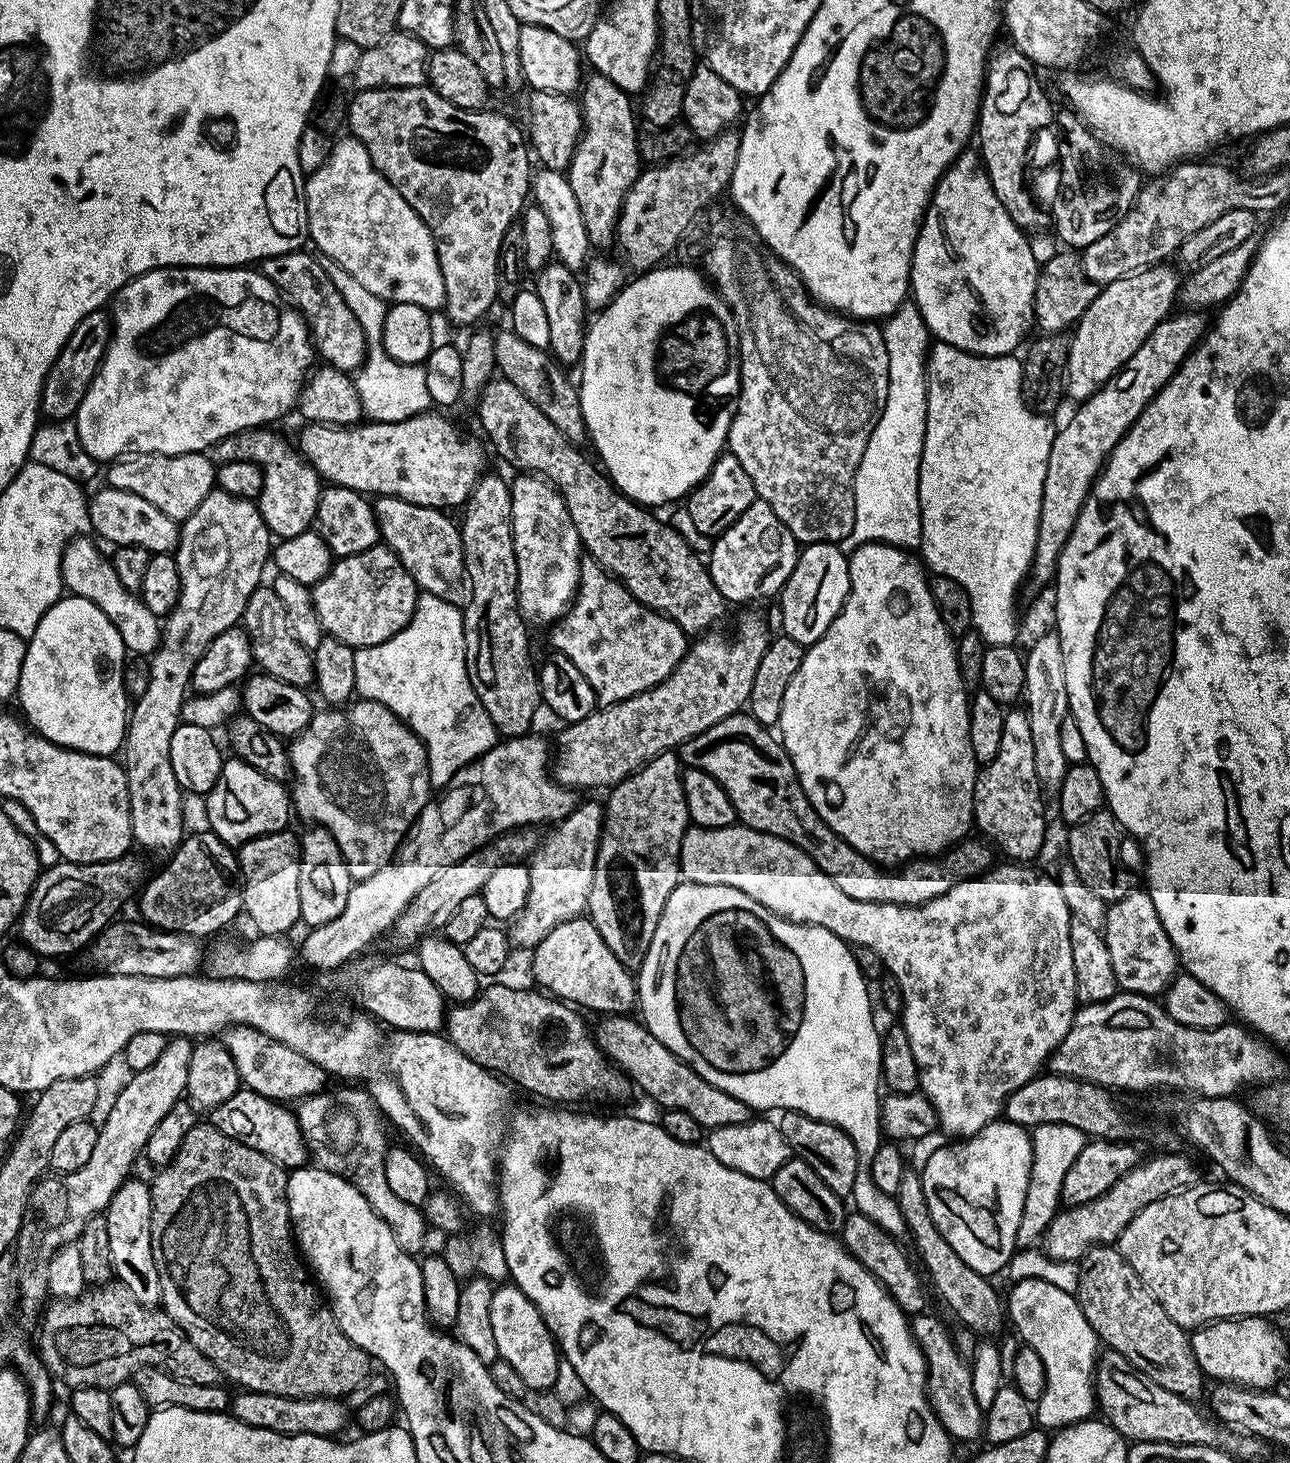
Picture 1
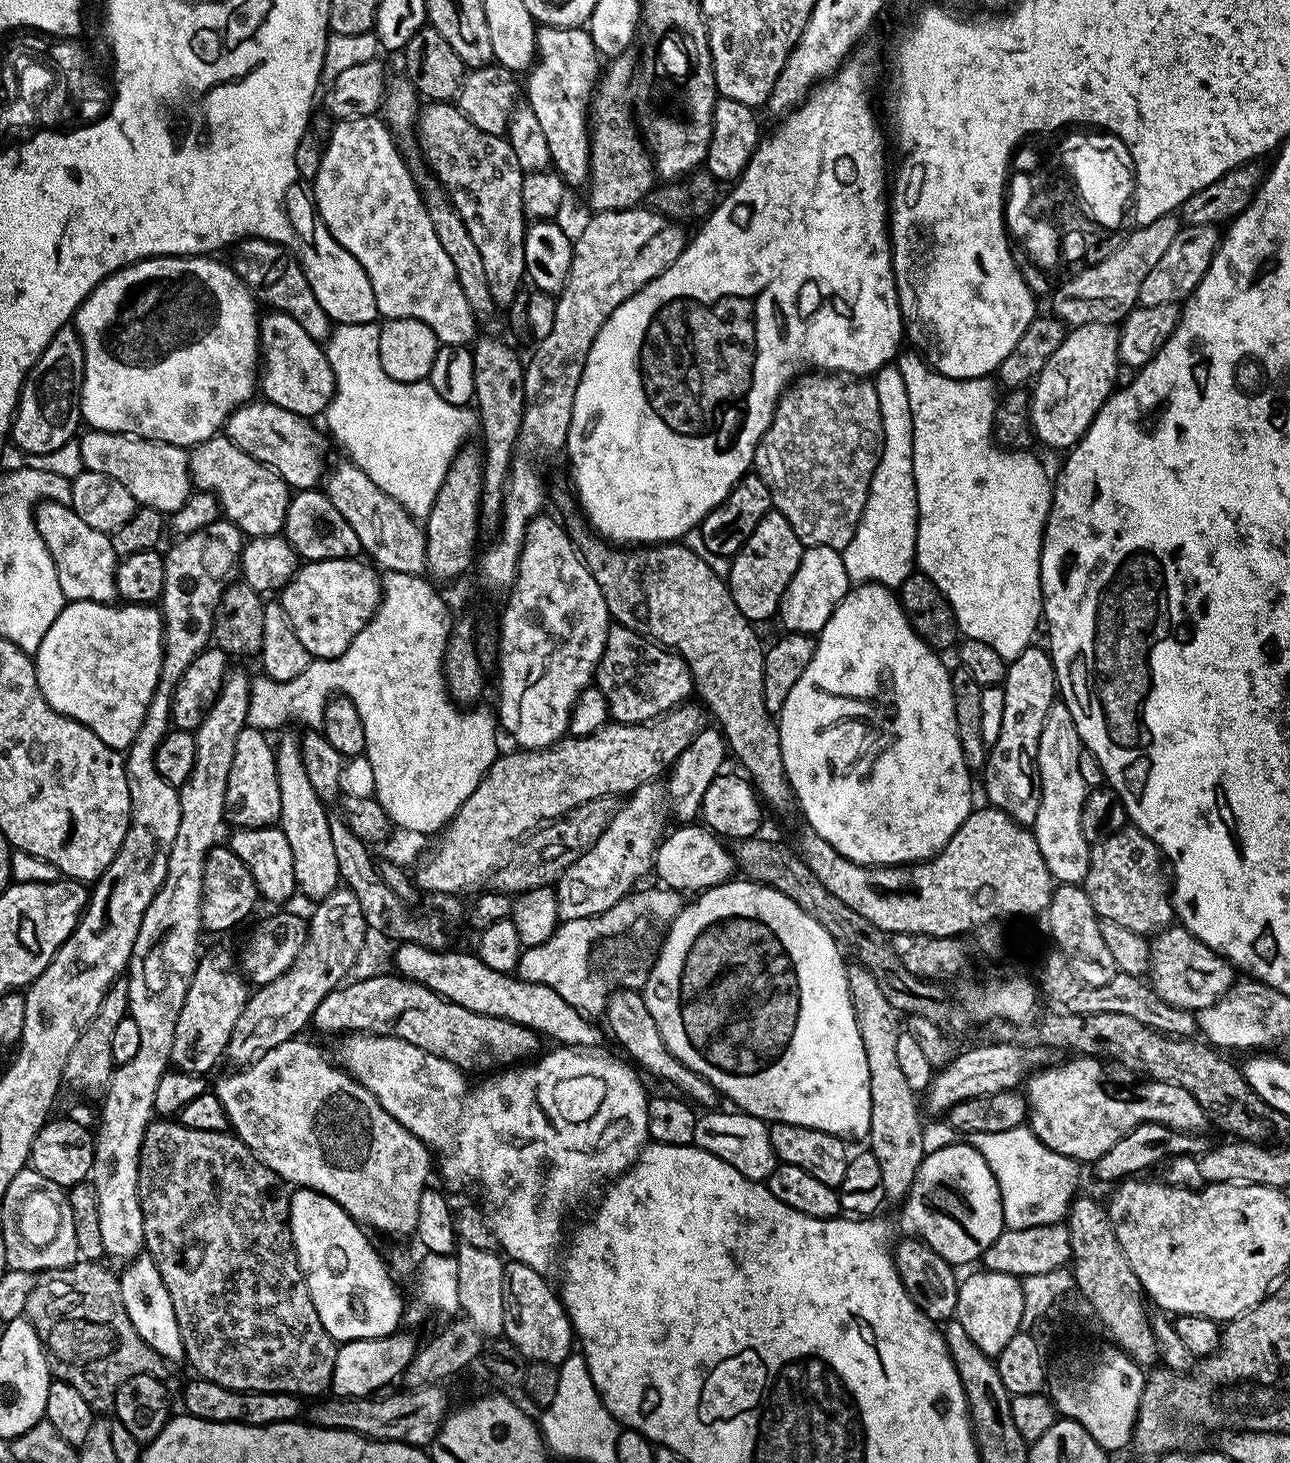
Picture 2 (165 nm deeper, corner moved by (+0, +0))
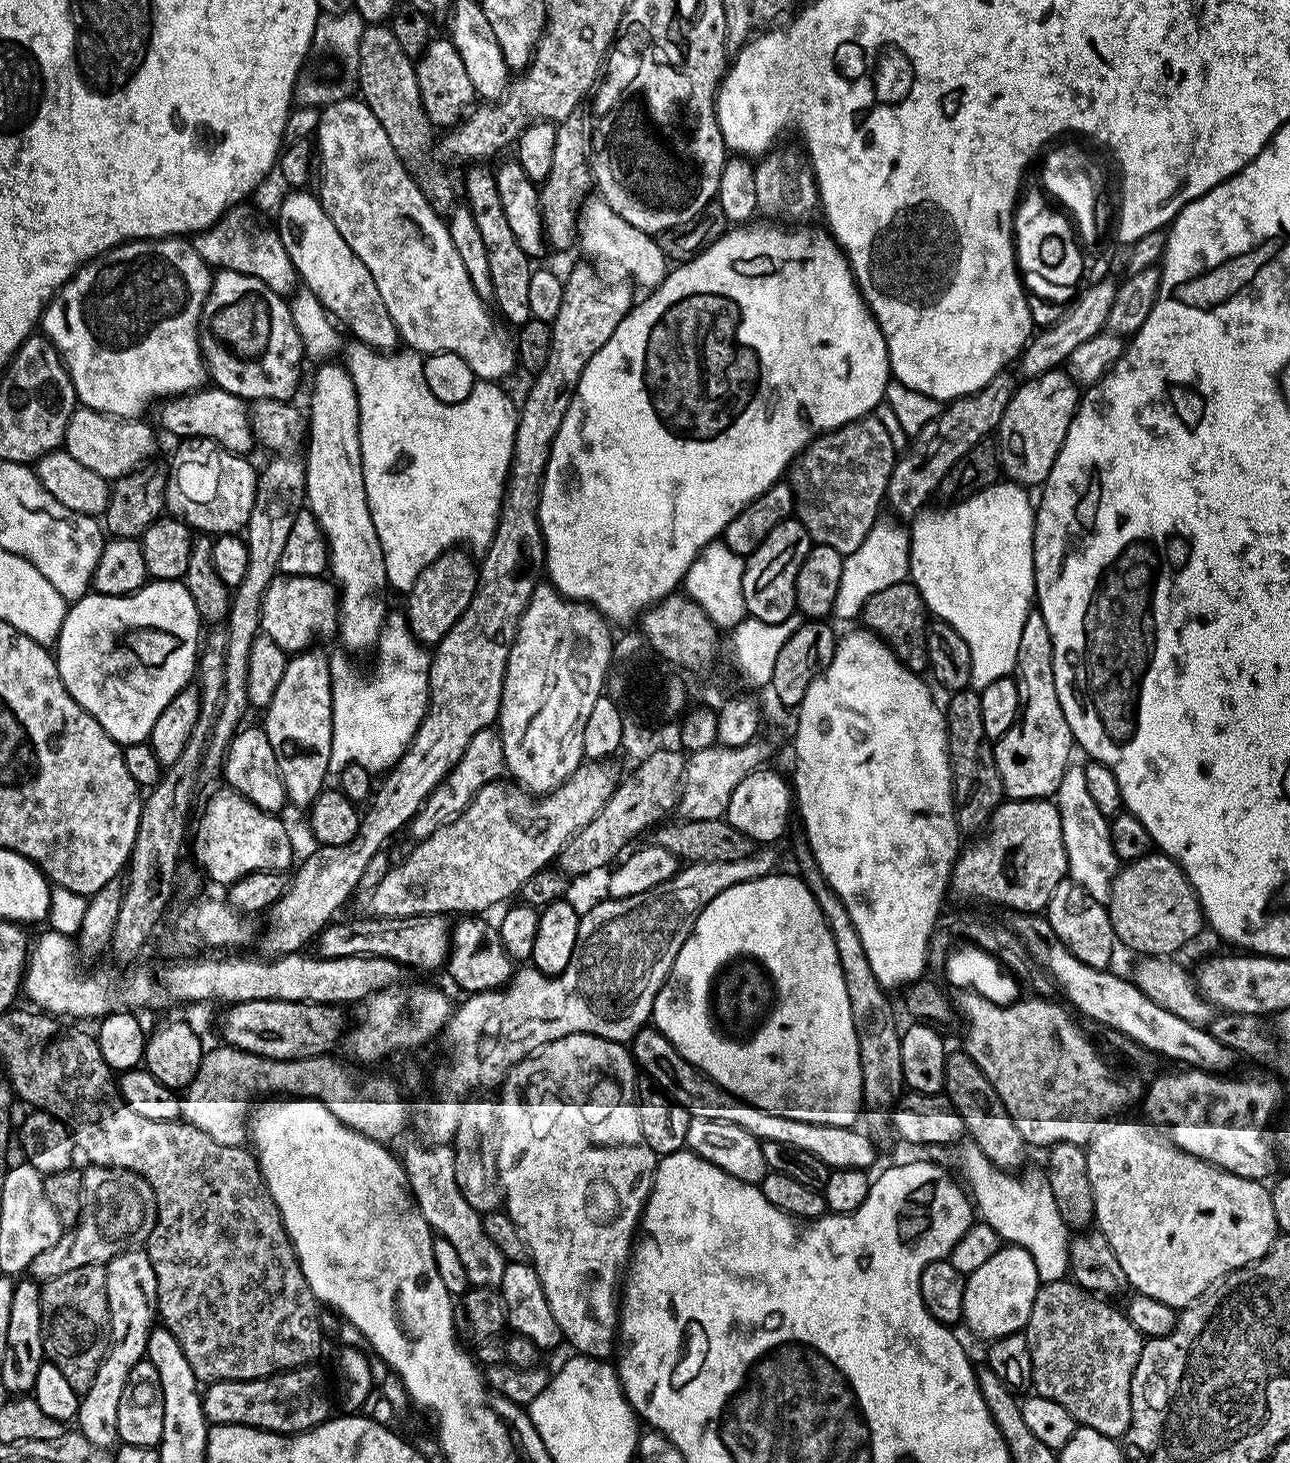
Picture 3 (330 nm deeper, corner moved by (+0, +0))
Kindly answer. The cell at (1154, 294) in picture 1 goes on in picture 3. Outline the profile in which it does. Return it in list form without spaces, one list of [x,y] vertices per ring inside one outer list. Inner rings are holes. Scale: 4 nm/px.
[[[1064,370],[1024,380],[1017,387],[998,429],[1000,467],[1009,481],[1025,486],[1043,485],[1058,458],[1058,450],[1062,450],[1062,442],[1066,442],[1066,430],[1070,430],[1081,395],[1076,381]]]

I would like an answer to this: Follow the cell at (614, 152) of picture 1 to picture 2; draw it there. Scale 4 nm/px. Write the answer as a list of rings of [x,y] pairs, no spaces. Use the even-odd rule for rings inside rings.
[[[541,27],[536,33],[538,59],[527,73],[527,107],[534,110],[534,118],[546,133],[550,146],[551,167],[559,172],[569,189],[589,179],[591,158],[590,102],[598,86],[602,67],[593,39],[585,27]]]

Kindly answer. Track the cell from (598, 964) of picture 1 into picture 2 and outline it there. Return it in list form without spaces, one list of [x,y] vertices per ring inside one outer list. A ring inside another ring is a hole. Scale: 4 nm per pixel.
[[[622,988],[619,992],[612,993],[612,999],[608,1001],[606,1017],[612,1023],[612,1032],[616,1035],[621,1046],[628,1052],[636,1055],[635,1063],[641,1069],[645,1068],[652,1076],[657,1076],[660,1080],[665,1080],[668,1084],[673,1084],[677,1093],[683,1094],[693,1105],[701,1106],[708,1110],[717,1107],[718,1093],[716,1087],[704,1076],[699,1076],[697,1072],[692,1072],[686,1065],[674,1055],[666,1046],[662,1034],[658,1030],[658,1022],[654,1022],[654,1014],[644,1001],[643,991],[634,988]]]

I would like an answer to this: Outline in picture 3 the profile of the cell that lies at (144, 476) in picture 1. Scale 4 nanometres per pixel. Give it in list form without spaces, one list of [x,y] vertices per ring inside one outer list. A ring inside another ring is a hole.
[[[77,407],[70,418],[70,426],[66,426],[63,451],[68,452],[70,458],[82,462],[82,466],[94,470],[94,474],[103,480],[114,482],[118,477],[141,467],[149,459],[147,456],[155,450],[156,436],[151,426],[144,422],[140,418],[117,418],[105,412],[96,412],[93,408]]]

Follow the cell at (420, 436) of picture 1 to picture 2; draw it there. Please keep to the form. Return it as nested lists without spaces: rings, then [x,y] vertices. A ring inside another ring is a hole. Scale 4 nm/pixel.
[[[257,402],[246,403],[236,409],[236,411],[228,417],[226,434],[232,439],[234,446],[238,446],[243,452],[250,454],[250,458],[262,462],[267,468],[274,469],[274,471],[288,483],[289,489],[315,489],[317,485],[321,483],[322,477],[326,472],[326,464],[324,468],[325,433],[323,431],[320,433],[319,430],[312,425],[315,423],[313,423],[311,419],[294,414],[290,410],[282,410],[282,406],[267,402],[256,403]]]

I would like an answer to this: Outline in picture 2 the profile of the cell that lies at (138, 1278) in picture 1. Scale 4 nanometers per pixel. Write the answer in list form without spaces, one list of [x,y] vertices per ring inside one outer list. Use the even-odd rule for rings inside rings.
[[[141,1254],[123,1265],[124,1273],[119,1273],[122,1306],[126,1306],[126,1314],[130,1318],[130,1326],[138,1330],[138,1338],[150,1346],[165,1362],[185,1359],[182,1334],[178,1330],[178,1318],[174,1318],[174,1302],[170,1302],[170,1290],[166,1290],[166,1282],[162,1282],[162,1274],[158,1274],[158,1266],[151,1256]]]

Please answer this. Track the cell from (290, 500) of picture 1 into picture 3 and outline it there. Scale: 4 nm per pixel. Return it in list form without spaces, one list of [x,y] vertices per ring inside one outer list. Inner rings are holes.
[[[185,439],[172,456],[168,492],[164,496],[167,515],[183,520],[200,534],[236,534],[248,527],[256,501],[257,469],[243,455],[231,452],[213,440]]]

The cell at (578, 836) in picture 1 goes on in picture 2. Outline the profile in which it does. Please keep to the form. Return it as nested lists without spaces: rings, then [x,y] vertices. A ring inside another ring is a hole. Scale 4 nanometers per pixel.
[[[659,783],[638,786],[617,807],[612,821],[583,854],[569,866],[554,885],[561,921],[590,918],[610,910],[623,896],[637,887],[636,880],[654,868],[656,849],[665,835],[664,819],[669,819],[666,792]]]

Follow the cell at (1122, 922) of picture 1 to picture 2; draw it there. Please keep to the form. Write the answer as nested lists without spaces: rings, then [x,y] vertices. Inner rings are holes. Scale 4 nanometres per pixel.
[[[1169,926],[1151,937],[1150,983],[1170,1006],[1199,1010],[1218,1002],[1234,985],[1234,969],[1183,926]]]

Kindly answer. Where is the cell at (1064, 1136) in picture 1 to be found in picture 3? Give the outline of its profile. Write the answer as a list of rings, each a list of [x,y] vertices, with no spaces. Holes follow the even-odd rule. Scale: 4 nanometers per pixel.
[[[964,1142],[959,1148],[960,1172],[965,1180],[963,1183],[974,1201],[979,1219],[989,1224],[999,1234],[1001,1241],[1027,1248],[1036,1262],[1043,1283],[1065,1279],[1071,1265],[1069,1246],[1072,1236],[1068,1224],[1058,1213],[1047,1175],[1043,1171],[1025,1171],[1025,1176],[1019,1180],[1019,1175],[1005,1172],[990,1158],[986,1158],[977,1144]]]

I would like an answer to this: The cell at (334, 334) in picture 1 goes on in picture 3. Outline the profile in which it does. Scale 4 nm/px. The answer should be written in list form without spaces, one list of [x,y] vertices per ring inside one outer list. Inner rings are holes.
[[[248,202],[233,204],[218,218],[218,222],[214,222],[204,232],[195,233],[191,243],[198,258],[206,261],[213,270],[229,268],[243,276],[258,278],[258,282],[266,282],[270,290],[285,298],[297,291],[296,268],[290,262],[290,254],[286,254],[286,246],[279,231],[274,227],[273,221],[271,224],[258,209],[251,208]]]

